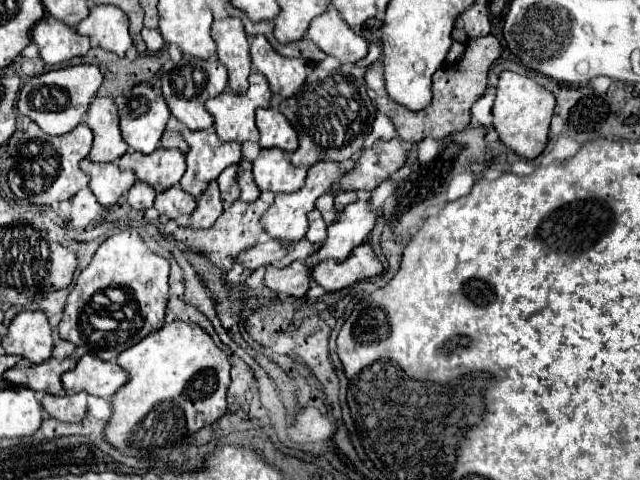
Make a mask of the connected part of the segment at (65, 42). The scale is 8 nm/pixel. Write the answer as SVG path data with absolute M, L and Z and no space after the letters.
M42 18L32 30L32 42L38 44L46 64L60 64L84 56L90 50L90 40L86 36L80 36L72 26L56 18Z

